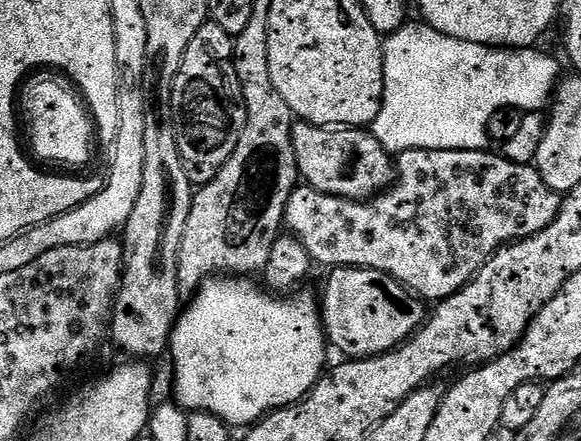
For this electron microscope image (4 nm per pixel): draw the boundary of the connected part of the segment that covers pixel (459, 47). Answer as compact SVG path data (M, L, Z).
M404 23L397 32L386 34L383 41L383 102L373 132L388 153L398 155L410 149L487 149L487 124L498 109L539 111L552 100L561 80L559 61L542 53L542 48L504 49L469 43L441 35L441 31L426 23L411 24Z

